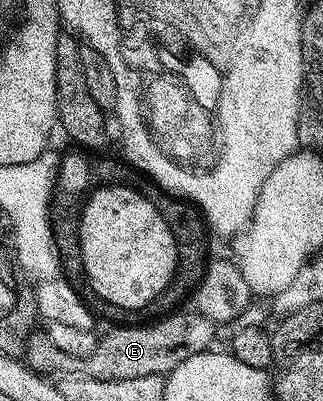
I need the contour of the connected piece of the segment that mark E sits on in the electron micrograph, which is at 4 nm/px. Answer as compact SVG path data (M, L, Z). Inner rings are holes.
M178 309L149 322L153 323L147 324L146 327L110 326L110 331L98 338L95 349L86 359L76 359L67 353L59 353L59 349L55 349L55 345L49 340L48 334L34 333L29 337L23 359L31 370L44 377L53 377L58 373L80 373L88 379L99 381L131 381L135 377L164 377L179 365L183 365L187 357L195 357L195 353L203 353L214 346L215 325L195 310Z

